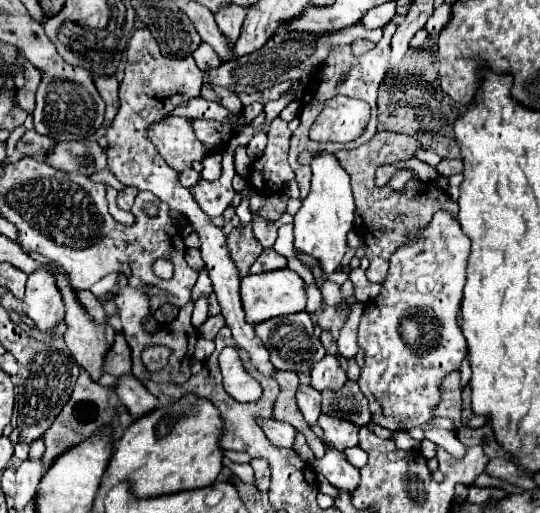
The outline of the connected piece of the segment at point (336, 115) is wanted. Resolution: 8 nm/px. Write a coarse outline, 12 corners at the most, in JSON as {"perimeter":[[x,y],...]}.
{"perimeter":[[337,95],[309,131],[315,141],[355,141],[371,107]]}

